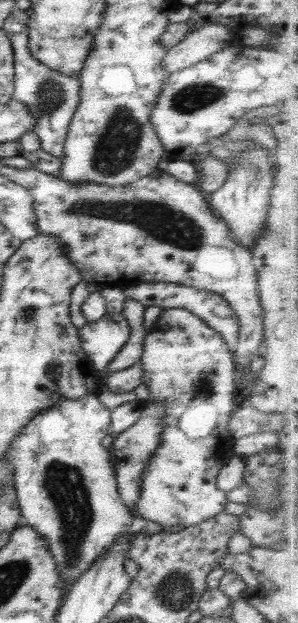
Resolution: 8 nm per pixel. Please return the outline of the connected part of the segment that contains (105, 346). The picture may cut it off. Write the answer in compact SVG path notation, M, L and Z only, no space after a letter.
M107 313L98 321L87 321L79 329L79 336L88 363L98 372L106 371L108 364L128 341L130 332L122 313Z

